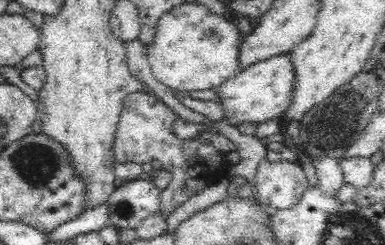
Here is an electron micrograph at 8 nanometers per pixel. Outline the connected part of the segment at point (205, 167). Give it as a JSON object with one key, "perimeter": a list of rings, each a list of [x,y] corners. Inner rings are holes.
{"perimeter":[[[133,92],[124,98],[112,144],[115,164],[124,162],[143,164],[143,162],[159,160],[162,169],[171,173],[171,180],[160,196],[160,212],[167,218],[191,196],[195,196],[221,178],[228,180],[231,166],[236,160],[234,155],[216,150],[212,144],[205,144],[193,138],[176,137],[172,124],[177,118],[178,116],[153,93]]]}

